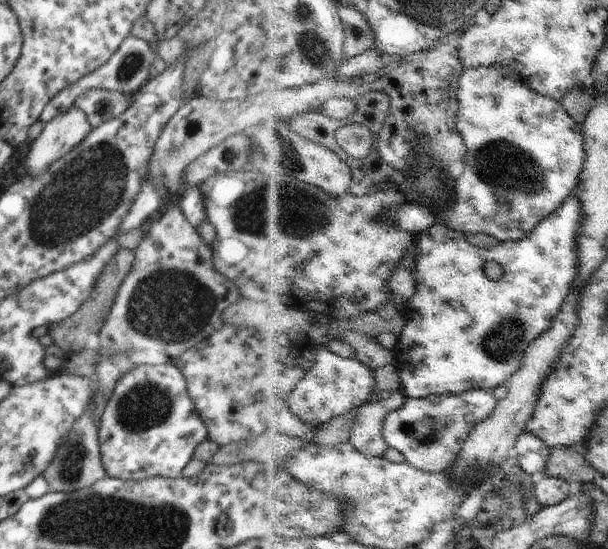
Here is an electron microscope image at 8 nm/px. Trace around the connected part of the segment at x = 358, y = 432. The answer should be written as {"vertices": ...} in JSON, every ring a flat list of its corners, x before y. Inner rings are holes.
{"vertices":[[396,391,392,396,386,396,377,403,364,404,358,408,359,417,351,438,352,444,365,455,386,457,389,452,389,442,385,437,385,426,388,417,401,409,409,398,402,392]]}

